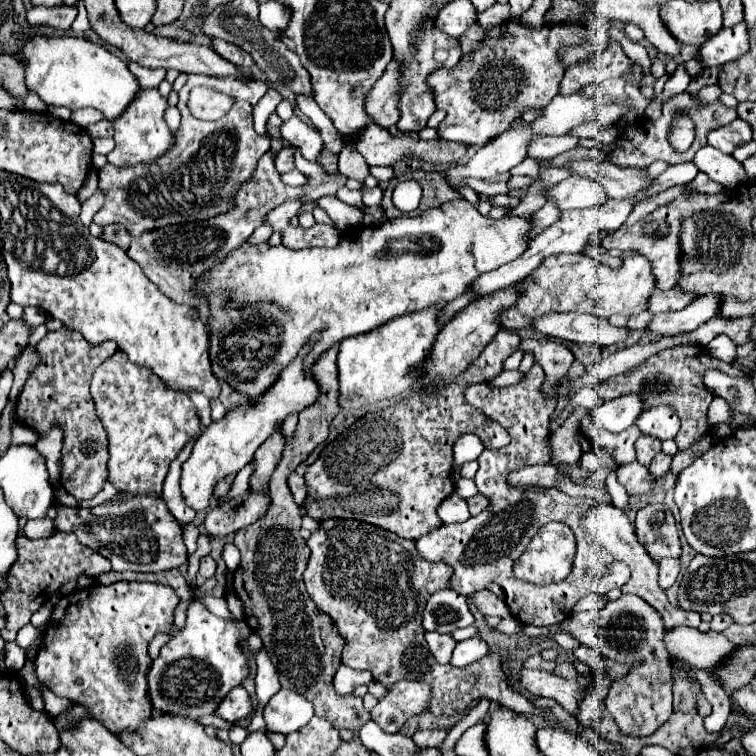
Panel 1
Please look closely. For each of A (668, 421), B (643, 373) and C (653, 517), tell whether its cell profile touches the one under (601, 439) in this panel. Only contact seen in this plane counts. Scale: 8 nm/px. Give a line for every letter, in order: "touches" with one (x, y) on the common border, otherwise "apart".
A: touches (638, 429)
B: apart
C: apart

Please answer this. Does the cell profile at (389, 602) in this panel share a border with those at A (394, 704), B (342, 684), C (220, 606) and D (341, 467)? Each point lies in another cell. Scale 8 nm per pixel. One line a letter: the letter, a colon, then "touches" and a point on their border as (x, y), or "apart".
A: touches (416, 680)
B: touches (359, 669)
C: apart
D: touches (369, 523)

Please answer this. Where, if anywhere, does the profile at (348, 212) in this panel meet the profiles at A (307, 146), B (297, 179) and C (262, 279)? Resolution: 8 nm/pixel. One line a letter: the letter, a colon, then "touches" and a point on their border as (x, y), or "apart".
A: apart
B: apart
C: touches (352, 226)

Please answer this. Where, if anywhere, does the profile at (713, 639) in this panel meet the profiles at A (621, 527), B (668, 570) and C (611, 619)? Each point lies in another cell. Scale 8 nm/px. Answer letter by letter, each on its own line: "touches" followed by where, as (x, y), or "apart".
A: touches (682, 625)
B: apart
C: touches (665, 647)

